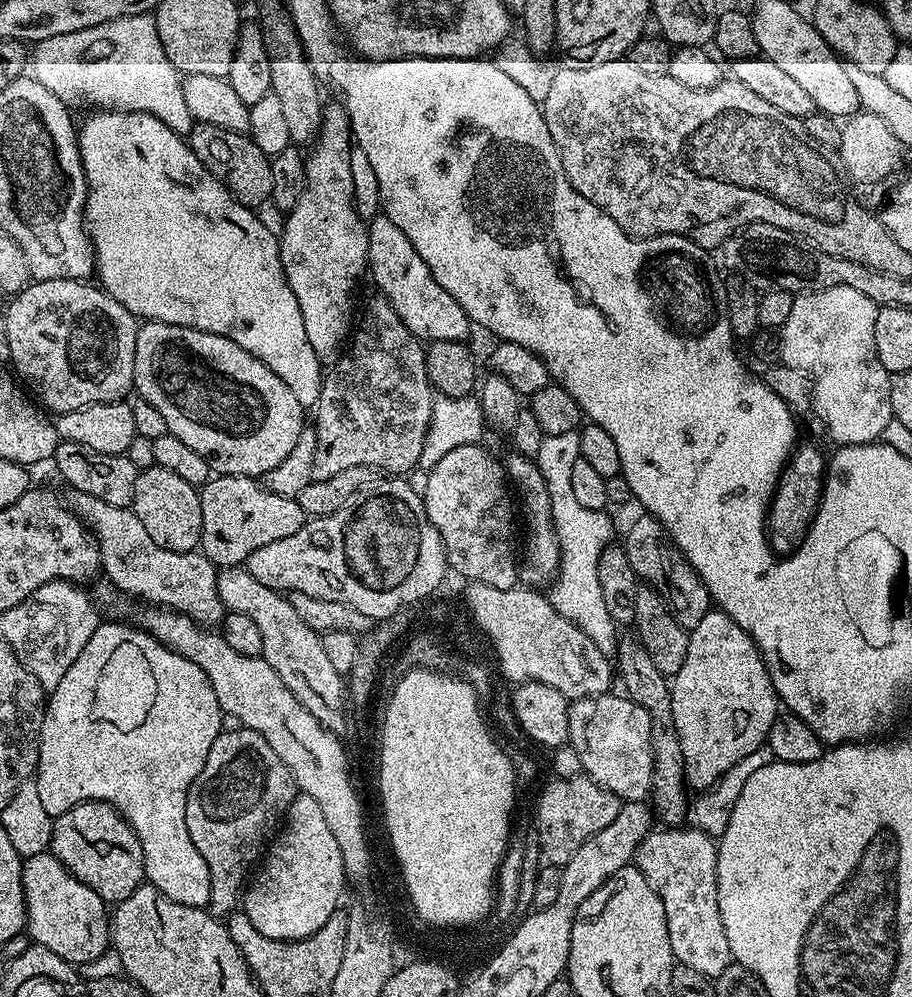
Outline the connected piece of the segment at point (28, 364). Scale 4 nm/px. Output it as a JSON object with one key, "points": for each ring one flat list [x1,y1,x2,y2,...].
{"points":[[38,280,29,283,28,287,22,289,20,293,13,295,9,299,12,301,9,302,8,309,3,313,6,318,6,334,10,341,11,367,14,369,15,375,22,381,23,387,52,414,78,410,78,406,90,406,94,402,124,400,127,397,127,392,131,393,133,391,132,379,134,378,134,346,136,345,136,330,138,327,137,317,128,312,126,306,118,303,113,296,109,296,103,287,93,284,83,280]]}

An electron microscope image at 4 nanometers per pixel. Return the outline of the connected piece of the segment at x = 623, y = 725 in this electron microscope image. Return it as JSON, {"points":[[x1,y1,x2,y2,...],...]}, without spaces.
{"points":[[605,694,573,699,568,706,568,744,578,754,583,775,593,780,599,788,605,788,620,799,647,801,652,790,654,758,650,746,650,718,642,706,638,706,627,695]]}

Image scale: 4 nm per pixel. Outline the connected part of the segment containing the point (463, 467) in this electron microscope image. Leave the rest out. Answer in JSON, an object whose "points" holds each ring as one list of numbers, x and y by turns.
{"points":[[483,443,467,444,466,446,458,446,458,450,450,450,450,454,438,462,438,466,427,469,424,480,424,488,422,487,422,495,424,498,424,505,426,506,426,514,430,518,430,522,434,522,434,530,438,530,438,534,444,543,444,553,448,555,449,569,454,573,457,572,460,576,465,576,465,581,474,584,485,584,486,586,494,586,498,590,510,590,517,587,518,584,518,548,516,552,516,524,512,521,512,500,510,495,510,481,505,465,500,464,491,456,490,453,484,449]]}

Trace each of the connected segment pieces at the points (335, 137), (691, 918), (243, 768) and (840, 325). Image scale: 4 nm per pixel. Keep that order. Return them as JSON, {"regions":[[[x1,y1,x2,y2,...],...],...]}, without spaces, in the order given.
{"regions":[[[329,103,324,109,324,121,311,149,313,152,309,151,304,161,306,187,302,190,302,198,298,198,295,206,285,215,284,232,278,238,282,270,290,290,294,290,294,298,298,298,298,310,302,310,302,322,306,322,306,338,310,346,314,346,314,354,318,354,324,366,331,366,340,359,342,349,353,331,352,295,356,292,360,275,365,275,368,267,368,226,356,209,354,177,350,174,353,147,352,123,348,121,347,110,339,103]],[[653,830,636,848,635,867,646,874,650,886,662,898,666,910,666,930,670,934,670,950,676,964,685,964,713,978,720,976,726,966,733,963,730,942,726,942,726,930,722,926,722,914,718,910,718,890,714,886,714,840,704,832,689,830]],[[243,726,214,738,214,746,206,754,206,766,202,766,188,791,186,830,190,830,190,842,198,846,198,854,202,854,206,870,210,870,208,904,217,917,227,917,237,907,249,879,248,867,256,855,258,860,269,839,268,831,285,819,297,795,286,762,270,750,266,738]],[[830,286,817,292,801,292,793,295,790,318,779,329,780,363,804,373,812,382,815,411,820,411,828,432,837,445,871,444,879,441,892,418,890,406,890,382,892,377,878,362,878,350,874,346,874,318,877,305,851,286]]]}

